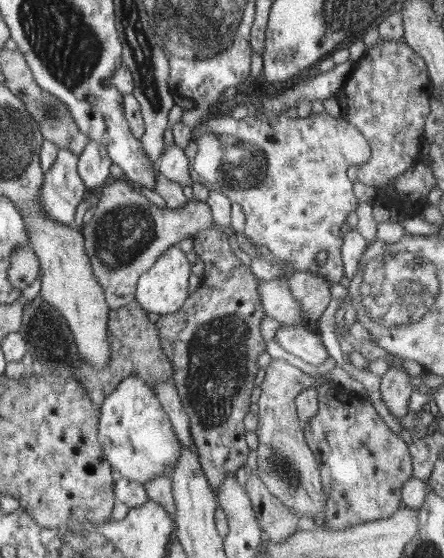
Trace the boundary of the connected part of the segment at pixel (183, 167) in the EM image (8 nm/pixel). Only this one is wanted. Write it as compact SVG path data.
M177 144L165 146L164 152L157 163L157 170L169 180L180 184L182 187L193 184L194 180L190 173L191 162Z

